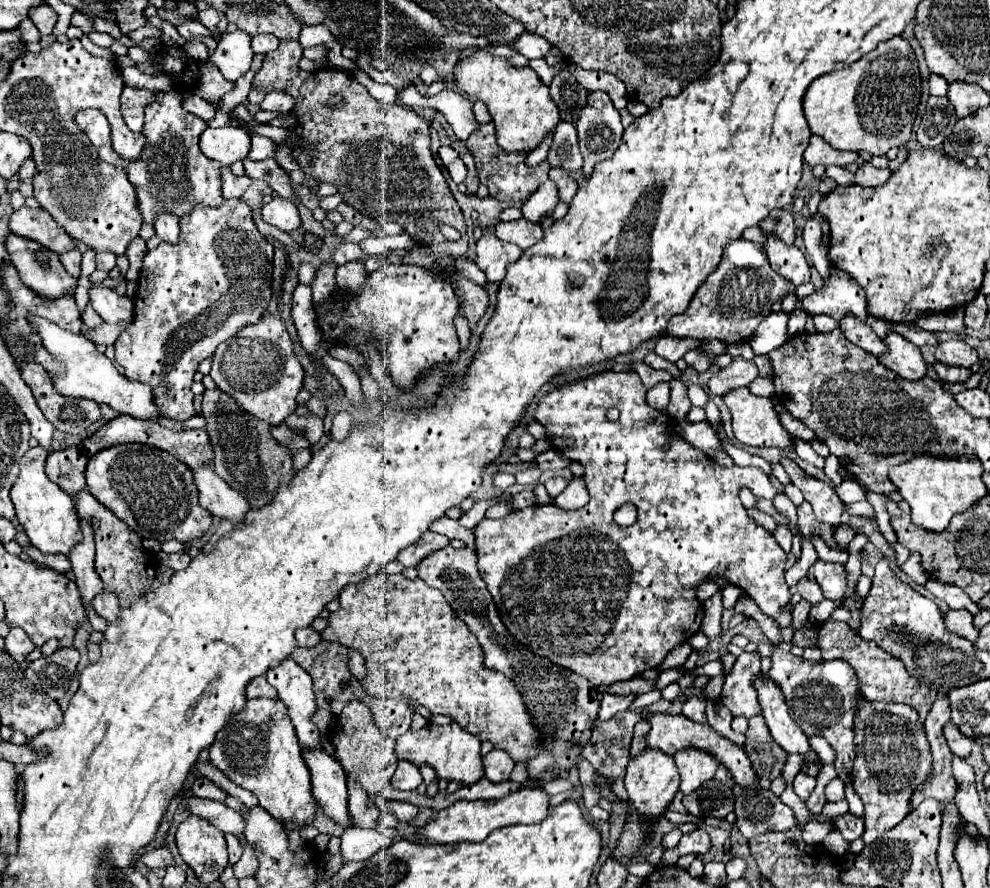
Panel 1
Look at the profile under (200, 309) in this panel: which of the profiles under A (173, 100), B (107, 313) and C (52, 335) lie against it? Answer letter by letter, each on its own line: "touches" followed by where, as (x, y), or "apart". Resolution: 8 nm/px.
A: touches (204, 204)
B: touches (133, 309)
C: touches (148, 386)

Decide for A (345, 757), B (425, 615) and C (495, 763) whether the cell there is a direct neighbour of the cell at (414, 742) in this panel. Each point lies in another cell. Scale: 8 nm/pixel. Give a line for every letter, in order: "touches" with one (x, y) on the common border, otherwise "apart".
A: touches (394, 750)
B: touches (468, 731)
C: touches (483, 766)

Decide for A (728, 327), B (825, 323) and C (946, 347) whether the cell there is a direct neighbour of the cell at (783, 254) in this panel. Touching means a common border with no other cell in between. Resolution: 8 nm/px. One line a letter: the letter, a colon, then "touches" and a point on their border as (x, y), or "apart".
A: touches (778, 272)
B: apart
C: apart

